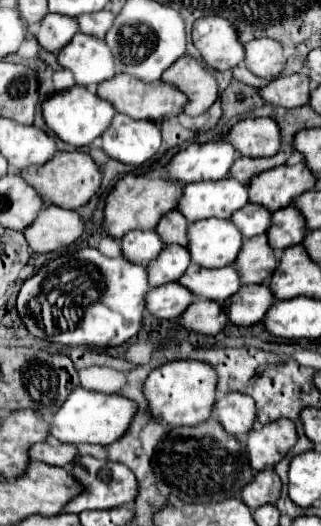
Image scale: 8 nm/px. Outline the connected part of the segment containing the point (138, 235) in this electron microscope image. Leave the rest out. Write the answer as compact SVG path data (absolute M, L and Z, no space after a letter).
M132 230L122 238L122 256L132 264L150 262L164 248L154 230Z

